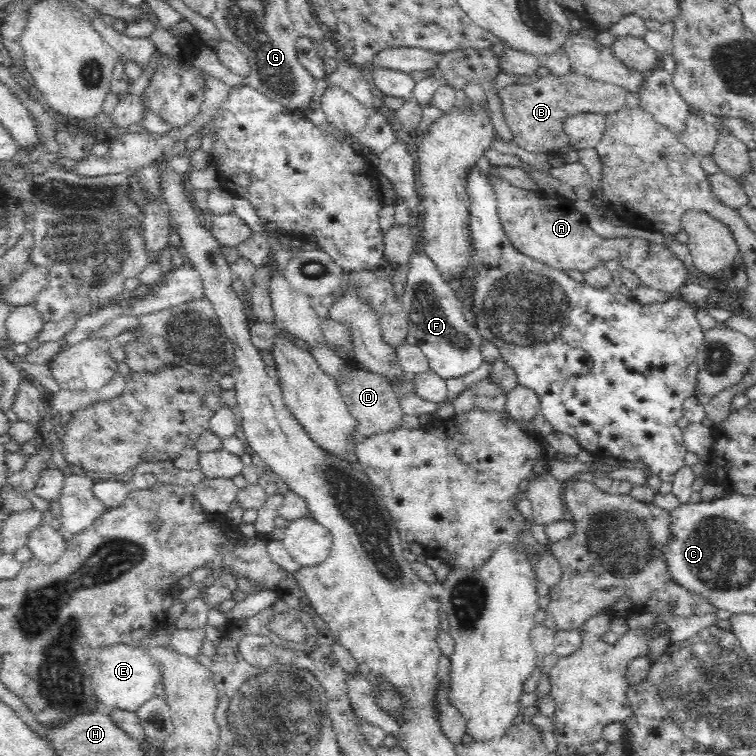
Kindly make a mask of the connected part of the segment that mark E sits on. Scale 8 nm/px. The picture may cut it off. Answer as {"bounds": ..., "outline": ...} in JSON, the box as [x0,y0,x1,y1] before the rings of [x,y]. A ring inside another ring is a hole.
{"bounds":[92,644,160,712],"outline":[[[127,644],[108,646],[93,668],[92,686],[95,695],[102,704],[111,710],[130,710],[136,712],[144,702],[155,696],[156,684],[160,681],[158,667],[143,646],[133,647]]]}

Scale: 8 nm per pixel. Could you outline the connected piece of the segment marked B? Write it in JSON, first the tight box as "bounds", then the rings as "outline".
{"bounds":[498,70,629,153],"outline":[[[574,70],[564,76],[546,75],[531,80],[528,84],[512,83],[498,92],[501,100],[503,115],[506,118],[506,124],[510,127],[513,134],[513,141],[520,147],[532,153],[539,152],[560,152],[559,149],[568,147],[568,135],[563,130],[564,122],[570,114],[578,114],[578,112],[598,112],[602,114],[610,114],[616,112],[626,104],[629,90],[623,86],[612,84],[611,82],[602,82],[594,80],[585,74],[576,73]]]}

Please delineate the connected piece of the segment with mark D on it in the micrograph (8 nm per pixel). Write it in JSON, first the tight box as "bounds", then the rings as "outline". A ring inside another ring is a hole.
{"bounds":[338,368,404,437],"outline":[[[358,368],[356,373],[352,372],[349,376],[348,380],[345,380],[345,378],[340,380],[338,388],[352,416],[358,421],[355,432],[369,437],[370,435],[390,432],[400,428],[402,416],[404,416],[399,404],[400,396],[391,390],[391,385],[387,382],[387,379],[383,378],[382,375]]]}

